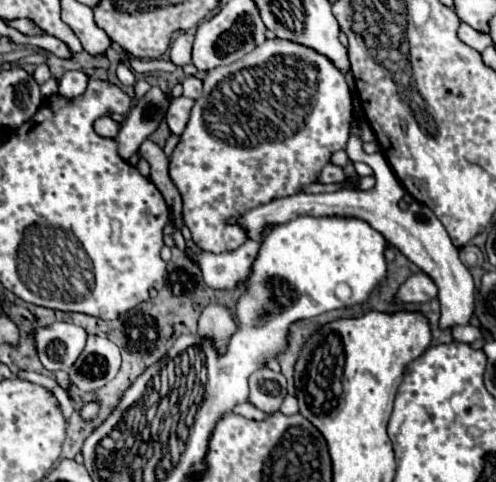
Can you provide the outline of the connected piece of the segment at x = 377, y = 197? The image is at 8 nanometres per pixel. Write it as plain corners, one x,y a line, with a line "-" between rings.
355,126
351,130
351,138
347,142
347,154
351,160
367,162
373,168
373,172
377,176
377,186
373,190
365,190
365,192
339,190
333,194
293,194
287,198
279,198
269,204
257,206
257,208
245,212
243,216
229,218
229,224
241,226
245,230
247,238
259,240
267,226
279,226
279,224
291,222
293,218
297,218
301,214
307,214
307,216
333,216
333,214
357,216
357,218
369,222
381,234
385,234
385,238
393,246
397,246
413,264
423,268
423,272
437,284
439,300
441,300
441,320
439,320
441,328
449,328
455,324
469,324
469,318
473,314
473,278
471,278
469,270
463,266
463,262
459,260
459,252
453,246
453,242
451,242
447,230
443,228
443,224
439,222
439,218
425,204
411,204
407,210
401,210
397,206
397,202
403,196
401,194
403,188
395,186
395,182
399,182
399,180
397,180
393,168
389,166
389,162
383,154
377,152
377,154
369,156
363,152
361,140
359,140
359,130

